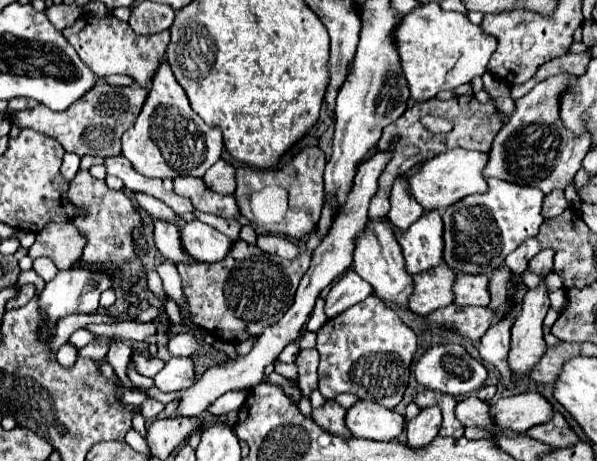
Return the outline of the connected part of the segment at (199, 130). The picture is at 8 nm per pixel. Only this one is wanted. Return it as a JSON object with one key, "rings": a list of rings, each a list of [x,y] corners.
{"rings":[[[167,62],[161,64],[161,68],[157,70],[153,82],[151,82],[151,90],[147,96],[147,102],[135,122],[133,128],[129,128],[123,134],[123,156],[133,164],[133,168],[149,178],[177,178],[177,176],[197,176],[203,178],[203,174],[221,158],[223,152],[223,136],[219,128],[213,128],[209,124],[205,124],[189,106],[189,100],[185,96],[185,90],[181,88],[181,84],[177,84],[171,68]]]}

